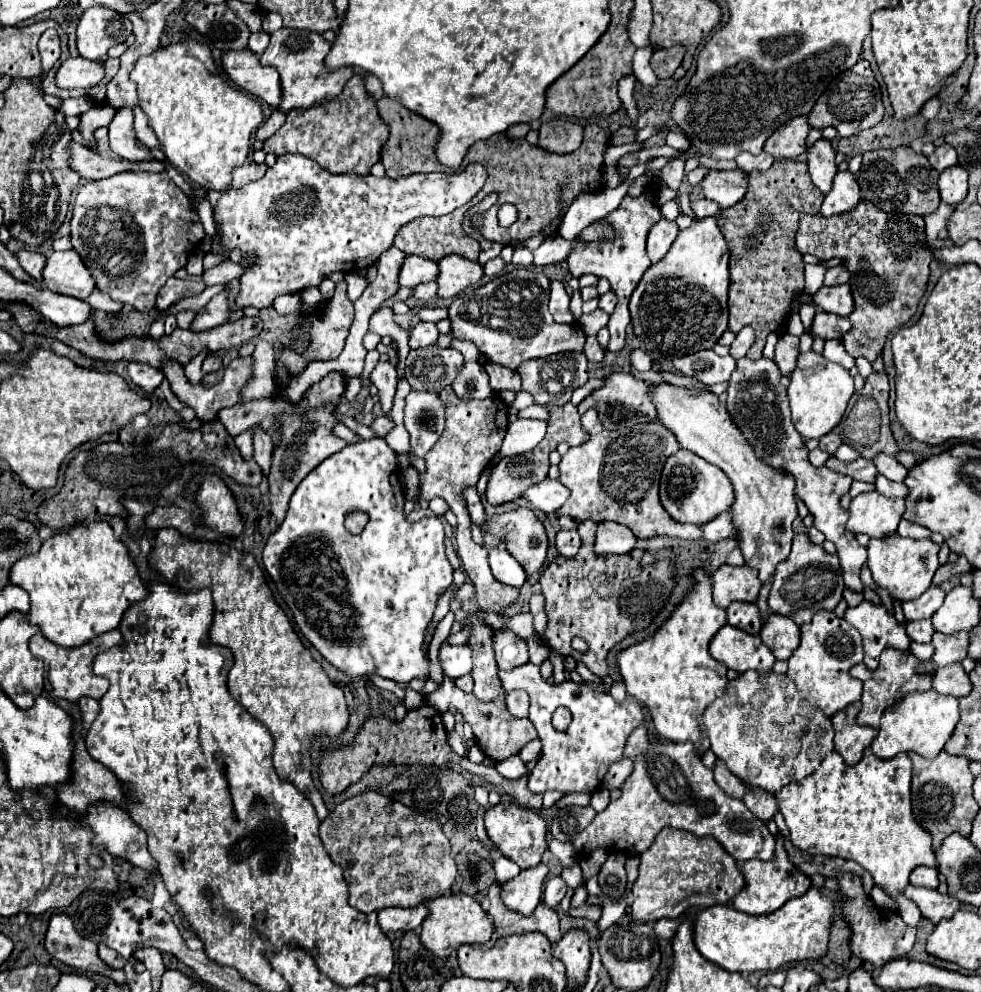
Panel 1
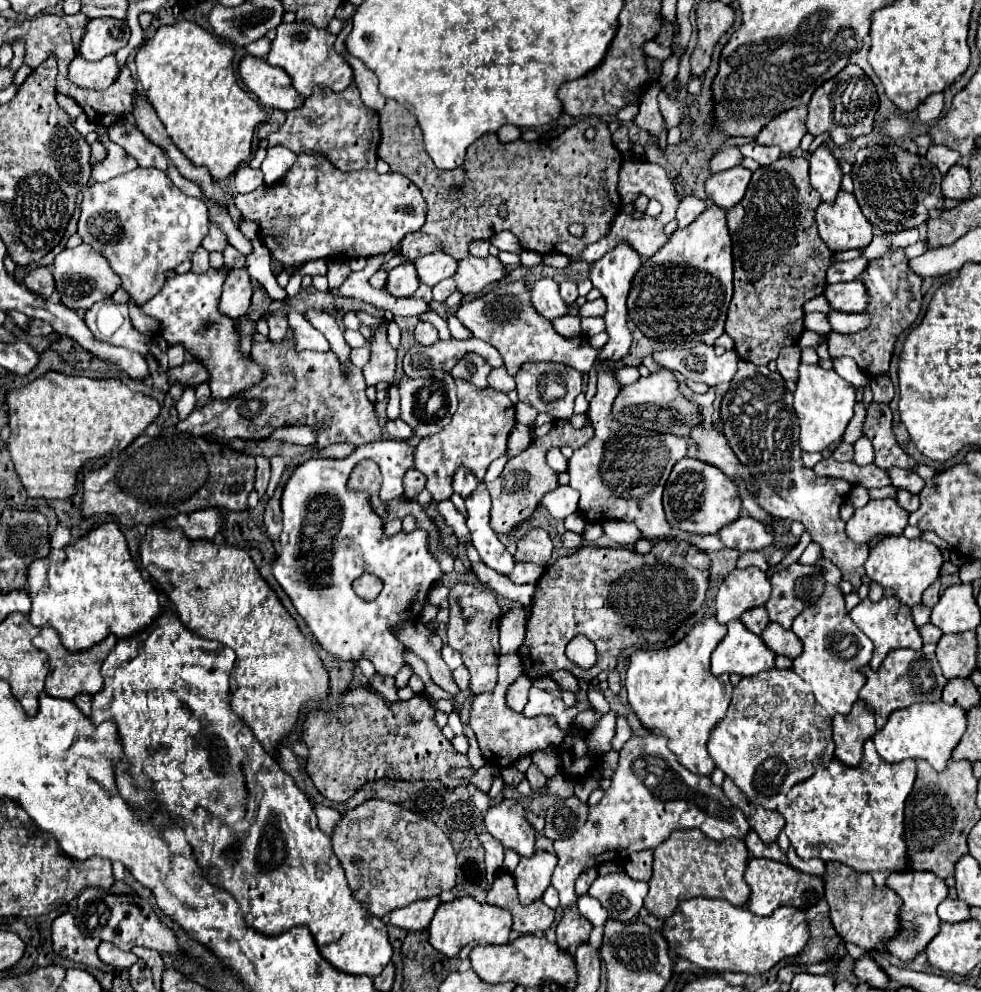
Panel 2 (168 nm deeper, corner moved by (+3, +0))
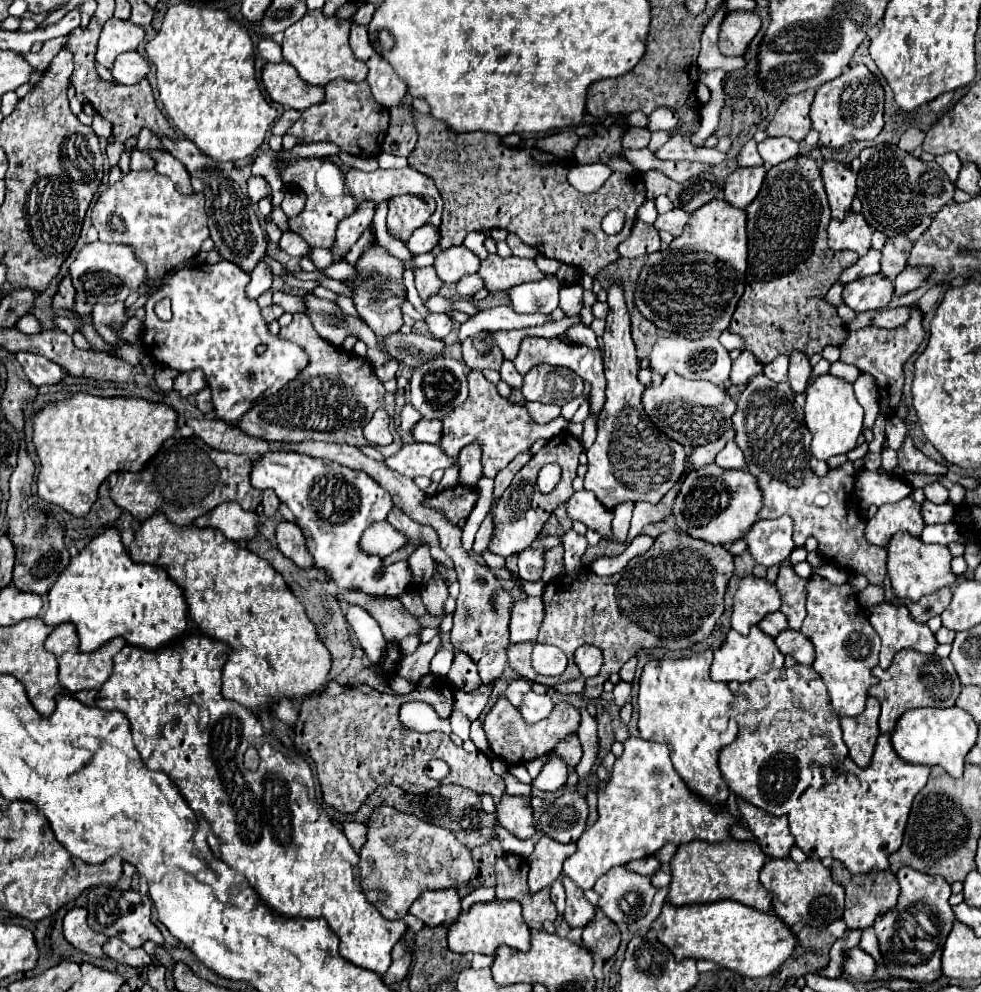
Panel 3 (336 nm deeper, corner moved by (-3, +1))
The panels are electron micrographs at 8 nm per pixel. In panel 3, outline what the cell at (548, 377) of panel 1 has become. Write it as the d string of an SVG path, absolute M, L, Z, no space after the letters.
M550 364L534 366L524 376L524 384L522 384L524 398L542 404L562 404L566 398L564 388L580 388L580 396L582 396L584 382L572 370L562 366L550 366Z

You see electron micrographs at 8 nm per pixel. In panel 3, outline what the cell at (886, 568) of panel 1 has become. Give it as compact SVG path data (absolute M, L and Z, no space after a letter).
M898 532L892 536L886 550L888 550L888 562L886 562L888 578L890 578L890 584L900 600L918 602L922 596L934 594L938 588L950 586L956 580L956 576L950 570L952 554L948 552L946 546L924 544L916 536L910 536L906 532Z

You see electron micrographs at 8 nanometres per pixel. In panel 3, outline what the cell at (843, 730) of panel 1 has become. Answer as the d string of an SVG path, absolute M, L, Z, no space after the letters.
M870 696L866 700L866 710L860 716L840 718L844 742L848 746L848 756L860 768L866 768L872 760L874 744L876 744L876 738L880 734L878 716L880 716L880 702Z

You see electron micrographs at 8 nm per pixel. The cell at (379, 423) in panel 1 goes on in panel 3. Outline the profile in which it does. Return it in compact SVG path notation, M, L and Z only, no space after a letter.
M420 420L412 428L412 436L416 442L430 442L438 444L438 438L442 436L442 422L430 422L430 420Z

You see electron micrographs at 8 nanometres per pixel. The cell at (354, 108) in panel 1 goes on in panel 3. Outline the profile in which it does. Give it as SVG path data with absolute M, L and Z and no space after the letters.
M332 80L324 90L326 90L324 102L302 110L298 122L294 122L288 134L296 136L304 144L332 142L342 152L348 152L352 156L376 158L380 154L390 116L384 106L378 106L378 102L374 102L368 82L354 84L346 80Z

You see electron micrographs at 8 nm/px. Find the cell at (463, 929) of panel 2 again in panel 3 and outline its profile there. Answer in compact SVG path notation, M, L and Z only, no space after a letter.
M492 900L492 902L478 902L472 904L470 910L462 910L460 916L456 918L454 924L448 928L448 948L458 954L468 954L468 952L478 952L492 956L496 946L506 944L510 948L526 952L530 946L530 930L522 922L522 912L518 902L514 900Z

